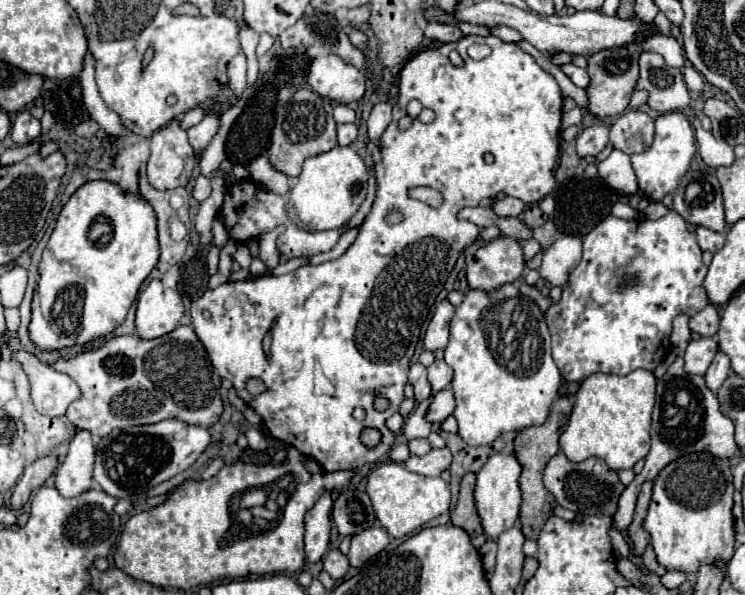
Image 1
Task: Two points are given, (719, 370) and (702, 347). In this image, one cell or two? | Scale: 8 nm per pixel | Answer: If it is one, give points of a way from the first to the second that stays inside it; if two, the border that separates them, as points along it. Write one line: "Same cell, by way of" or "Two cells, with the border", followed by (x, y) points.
Two cells, with the border (704, 375), (707, 373), (707, 370), (709, 369), (709, 366), (711, 365), (711, 362), (713, 362), (715, 354), (718, 351)

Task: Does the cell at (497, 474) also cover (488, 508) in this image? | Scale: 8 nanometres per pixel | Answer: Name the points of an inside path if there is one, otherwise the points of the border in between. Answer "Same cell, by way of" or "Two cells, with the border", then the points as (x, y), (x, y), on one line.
Same cell, by way of (487, 482)

